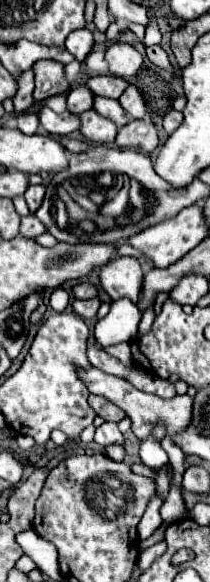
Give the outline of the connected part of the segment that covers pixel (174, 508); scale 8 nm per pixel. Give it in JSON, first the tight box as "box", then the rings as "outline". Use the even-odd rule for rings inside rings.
{"box":[161,472,189,524],"outline":[[[175,472],[173,474],[173,486],[169,488],[169,494],[161,506],[161,518],[163,522],[171,524],[171,522],[177,522],[177,520],[183,520],[189,516],[187,508],[185,508],[185,502],[181,498],[181,478],[183,478],[183,472]]]}

